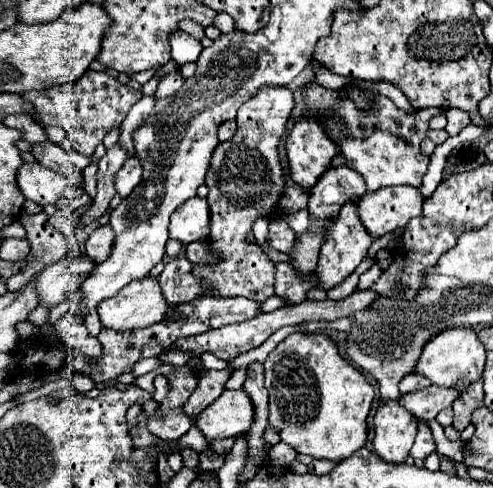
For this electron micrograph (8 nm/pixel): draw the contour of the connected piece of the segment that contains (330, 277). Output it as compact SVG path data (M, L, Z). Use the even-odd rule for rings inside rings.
M355 202L345 204L343 212L339 212L339 220L331 220L331 228L327 228L327 244L323 244L317 264L317 288L331 290L337 284L341 284L347 276L355 272L359 262L367 256L367 250L371 246L371 236L363 232L363 224L355 212Z

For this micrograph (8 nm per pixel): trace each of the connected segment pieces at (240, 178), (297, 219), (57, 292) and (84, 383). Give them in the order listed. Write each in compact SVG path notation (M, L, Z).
M263 86L259 92L239 108L237 112L237 132L231 140L221 142L215 148L215 154L211 158L211 168L207 172L207 186L209 186L209 208L211 208L211 248L221 256L221 262L215 266L193 266L195 276L203 282L211 282L213 290L209 296L245 296L245 298L264 302L269 296L273 296L273 280L275 280L275 264L267 258L267 254L261 250L259 244L247 244L245 234L253 228L253 222L257 218L269 218L271 208L279 202L285 180L283 180L283 168L279 162L279 140L285 132L287 118L293 108L293 92L287 86Z
M307 208L300 210L288 216L288 224L290 228L296 233L301 234L307 231L310 224L310 214Z
M83 254L77 258L63 258L43 268L35 280L41 304L47 304L53 308L59 302L63 302L67 294L77 292L81 288L81 284L95 270L95 266L97 262Z
M74 373L69 378L71 386L80 393L86 393L95 387L94 382L87 376L79 373Z

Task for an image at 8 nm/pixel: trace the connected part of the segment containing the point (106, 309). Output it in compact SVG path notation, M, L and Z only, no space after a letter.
M147 276L143 280L135 280L131 284L127 284L123 290L119 290L115 296L105 298L103 302L99 302L97 310L101 316L101 324L105 328L113 328L113 330L131 330L131 328L145 328L151 324L157 324L163 320L163 316L167 314L167 300L161 292L161 286L155 278Z

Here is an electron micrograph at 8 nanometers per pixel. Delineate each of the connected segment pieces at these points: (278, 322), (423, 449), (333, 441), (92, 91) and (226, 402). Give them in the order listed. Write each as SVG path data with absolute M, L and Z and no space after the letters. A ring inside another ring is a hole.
M368 289L364 291L357 290L355 294L351 294L345 300L339 300L339 302L333 302L333 300L309 302L309 300L305 300L303 304L297 304L295 308L279 308L279 310L269 312L269 314L259 314L259 316L255 316L251 320L241 322L241 324L229 324L229 326L223 326L223 328L217 328L217 330L211 330L211 332L205 332L205 334L199 334L199 336L189 336L189 338L177 340L177 344L173 344L171 348L187 348L187 352L195 352L195 354L211 352L217 358L229 362L235 356L261 346L281 326L291 326L291 324L295 326L295 324L309 322L309 320L337 320L337 318L343 318L343 316L351 316L351 312L367 308L371 304L371 300L375 300L375 296L377 296L377 292Z
M419 422L419 432L417 432L417 438L415 438L415 444L411 448L411 456L417 460L425 460L431 452L435 452L435 442L433 442L433 436L431 436L431 430L425 422Z
M289 334L265 360L265 388L269 390L269 424L283 442L299 454L341 462L367 444L367 416L373 402L373 388L367 378L345 362L333 340L323 334Z
M85 72L77 82L23 94L23 98L35 106L39 122L45 126L61 124L67 132L67 138L71 140L71 150L83 156L93 154L95 146L105 138L111 128L125 120L125 114L141 96L141 90L131 90L129 86L123 86L117 78L107 76L105 72Z
M225 390L215 404L209 404L195 420L207 442L245 434L251 424L251 400L243 390Z

